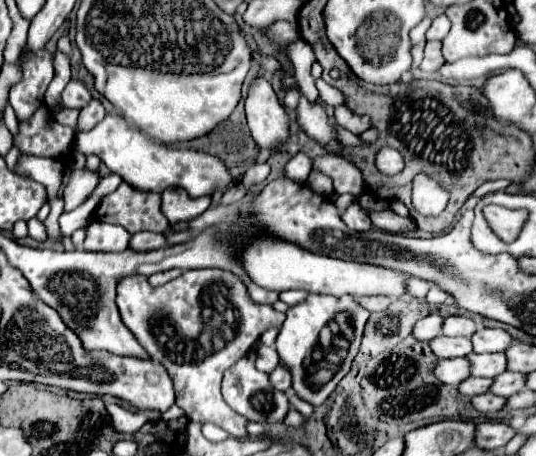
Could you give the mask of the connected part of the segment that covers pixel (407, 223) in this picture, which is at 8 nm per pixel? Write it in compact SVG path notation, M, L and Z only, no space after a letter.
M385 209L385 211L373 211L373 215L369 215L373 225L381 231L389 231L389 233L399 233L399 235L405 235L405 233L413 233L417 231L417 225L411 217L399 217L397 213Z

